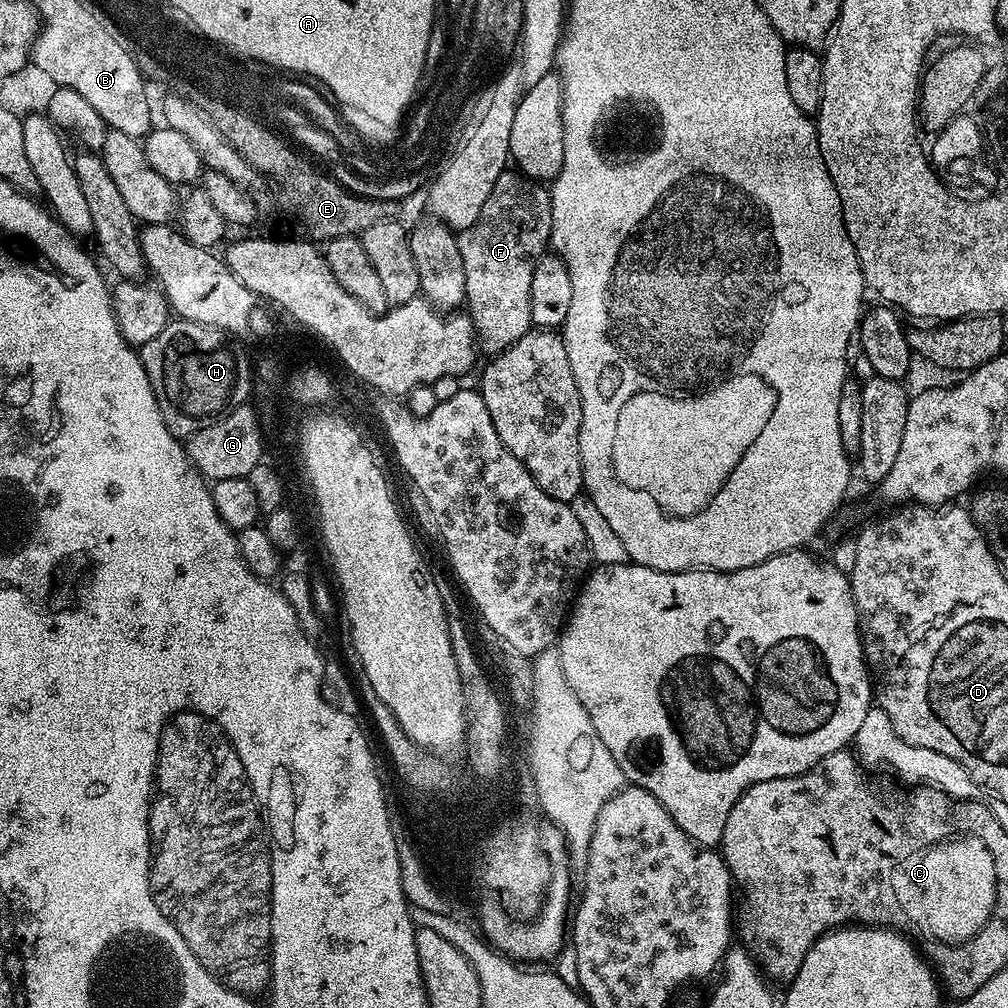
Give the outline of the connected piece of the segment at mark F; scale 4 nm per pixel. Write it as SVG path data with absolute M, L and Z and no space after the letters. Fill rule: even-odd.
M505 170L498 176L474 226L459 233L459 253L462 254L466 273L466 315L472 320L479 351L483 355L485 352L485 357L497 356L499 352L514 346L518 338L533 331L534 325L530 318L530 278L534 276L534 266L545 255L551 237L552 198L549 189L516 170Z

